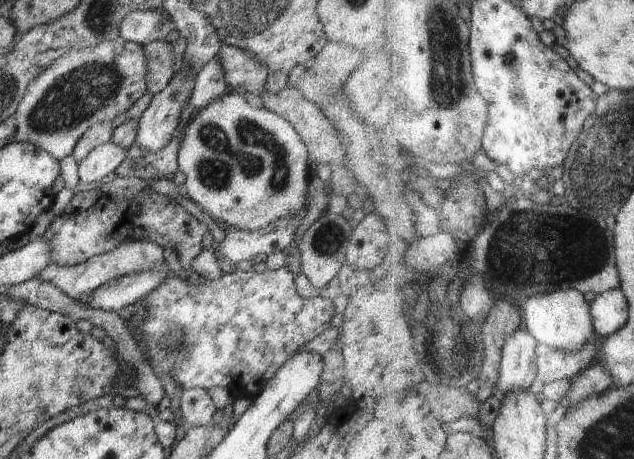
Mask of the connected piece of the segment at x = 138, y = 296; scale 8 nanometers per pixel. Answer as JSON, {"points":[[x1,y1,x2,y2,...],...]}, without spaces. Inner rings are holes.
{"points":[[161,266,159,270,139,272,107,281,93,290,91,296,83,300,83,304,91,306,93,310,119,312,141,301,145,294,159,286,159,282,165,282,168,275,175,274,167,266]]}

